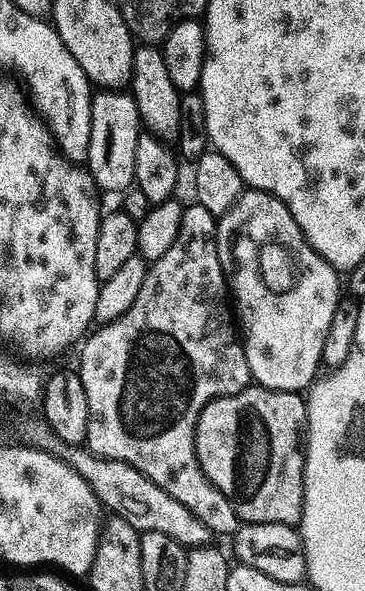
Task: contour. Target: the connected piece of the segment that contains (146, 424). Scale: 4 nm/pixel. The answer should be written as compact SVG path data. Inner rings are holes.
M195 203L184 205L178 235L174 243L170 243L170 251L147 266L142 291L138 291L138 299L134 299L130 311L111 325L100 325L79 346L78 372L88 404L87 448L100 457L133 465L162 487L162 491L178 499L178 503L189 509L213 534L232 535L238 528L234 507L226 495L214 487L196 458L196 424L200 412L217 397L229 397L249 388L252 381L252 372L234 324L228 298L230 289L216 246L217 224L218 219L206 211L206 207Z

